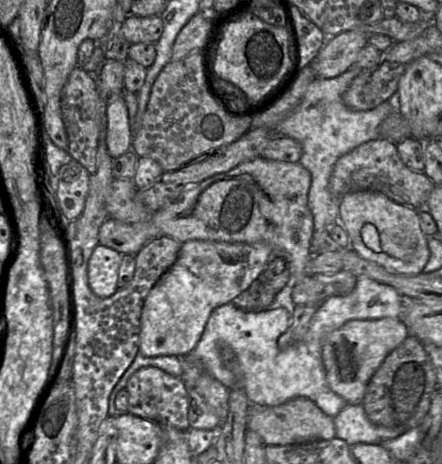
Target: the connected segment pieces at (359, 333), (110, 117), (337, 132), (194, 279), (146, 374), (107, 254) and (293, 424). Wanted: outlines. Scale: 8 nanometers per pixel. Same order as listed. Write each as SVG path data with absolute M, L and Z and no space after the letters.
M400 318L350 320L329 333L322 343L322 361L326 380L333 392L348 404L358 405L366 394L367 385L386 356L408 336L408 329Z
M110 96L107 106L106 144L112 158L117 158L132 148L133 134L124 97Z
M352 66L346 72L334 78L316 78L298 107L276 127L275 131L284 137L296 140L302 146L299 163L311 174L311 186L308 192L308 206L313 214L314 232L311 241L311 258L331 249L325 249L331 239L331 229L339 223L340 199L335 197L329 185L330 176L336 161L359 145L379 138L378 127L394 109L397 109L398 93L377 107L366 111L354 111L345 106L342 100L352 80L363 70Z
M191 240L183 243L175 263L145 299L139 352L147 357L184 357L189 354L201 339L211 313L247 290L274 257L272 246L264 242Z
M143 367L129 378L126 389L129 393L127 412L164 427L173 427L179 431L190 429L188 393L180 377L172 376L156 367Z
M98 244L88 261L88 284L94 294L107 298L118 290L118 270L124 255Z
M298 397L273 407L250 404L247 411L247 429L256 432L266 446L303 444L336 437L333 418L305 397Z

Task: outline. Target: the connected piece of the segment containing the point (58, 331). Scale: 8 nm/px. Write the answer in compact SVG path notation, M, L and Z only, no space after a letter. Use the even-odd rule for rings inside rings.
M40 219L40 262L47 281L51 307L53 311L53 354L52 362L49 369L49 384L53 383L59 364L62 360L65 345L68 338L70 326L70 306L69 306L69 293L68 283L66 278L66 267L64 260L64 250L58 237L50 225L45 224Z

